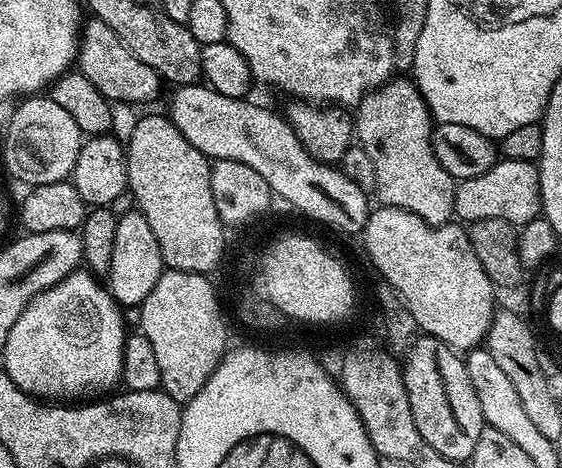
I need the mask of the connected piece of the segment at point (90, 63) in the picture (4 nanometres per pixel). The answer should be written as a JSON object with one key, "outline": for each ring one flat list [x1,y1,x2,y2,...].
{"outline":[[95,16,89,17,89,22,87,19,82,26,78,71,112,104,129,102,132,106,140,106,143,102,152,102,159,96,162,87,160,74,154,72,150,64,142,64,142,60,138,60,138,56,134,56,134,52,130,52,122,40,118,40,114,28,102,24,102,20]]}

